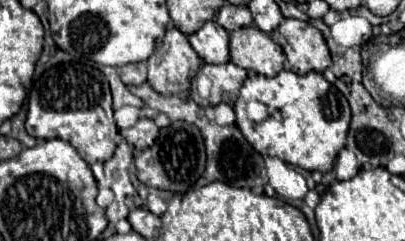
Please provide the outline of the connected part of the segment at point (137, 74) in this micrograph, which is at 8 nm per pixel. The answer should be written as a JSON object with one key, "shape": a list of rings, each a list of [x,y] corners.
{"shape":[[[137,62],[137,64],[127,64],[123,68],[119,68],[119,76],[121,80],[129,86],[129,84],[143,84],[147,82],[147,62]]]}

